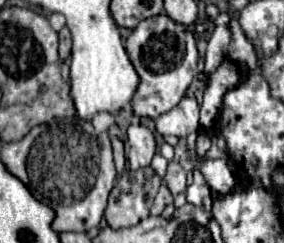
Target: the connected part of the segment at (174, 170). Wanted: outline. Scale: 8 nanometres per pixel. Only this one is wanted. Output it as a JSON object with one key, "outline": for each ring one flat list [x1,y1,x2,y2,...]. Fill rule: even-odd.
{"outline":[[170,162,168,164,166,184,168,184,168,188,170,188,172,194,186,192,186,188,188,188,188,174,186,174,186,170,178,162]]}

